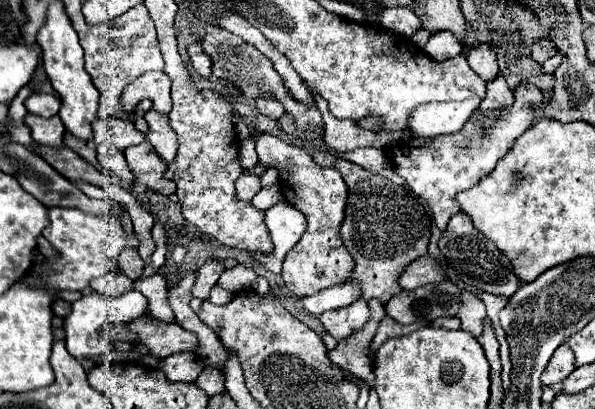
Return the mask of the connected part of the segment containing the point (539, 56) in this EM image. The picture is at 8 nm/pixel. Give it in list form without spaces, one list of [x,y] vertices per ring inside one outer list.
[[[542,37],[542,39],[534,41],[534,45],[532,45],[532,59],[534,61],[544,63],[552,55],[556,55],[556,47],[552,47],[552,41],[548,37]]]

